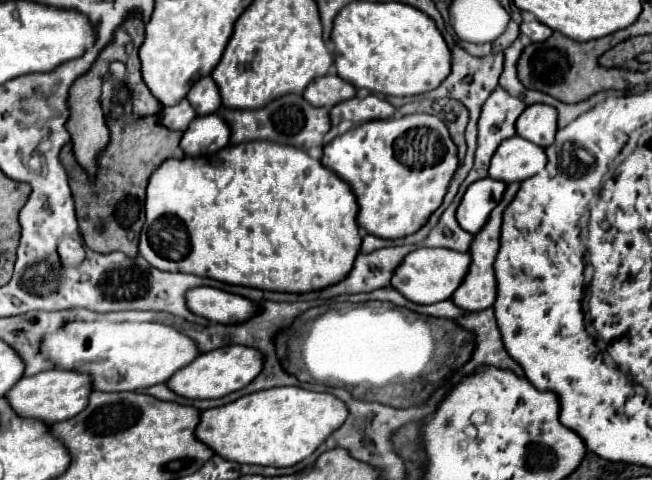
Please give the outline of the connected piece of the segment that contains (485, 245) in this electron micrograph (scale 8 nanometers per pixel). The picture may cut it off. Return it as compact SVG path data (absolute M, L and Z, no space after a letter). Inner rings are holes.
M514 182L514 184L508 184L506 186L506 192L504 192L504 198L502 202L492 210L490 214L490 220L486 222L486 226L474 236L474 242L470 246L470 256L472 256L472 264L470 264L470 270L464 278L464 282L458 286L458 290L452 294L452 302L466 310L466 312L478 312L478 310L486 310L490 308L494 302L496 302L496 276L494 276L494 260L496 260L496 254L500 250L500 226L502 226L502 214L504 210L508 208L508 204L514 200L516 192L520 190L520 184Z

